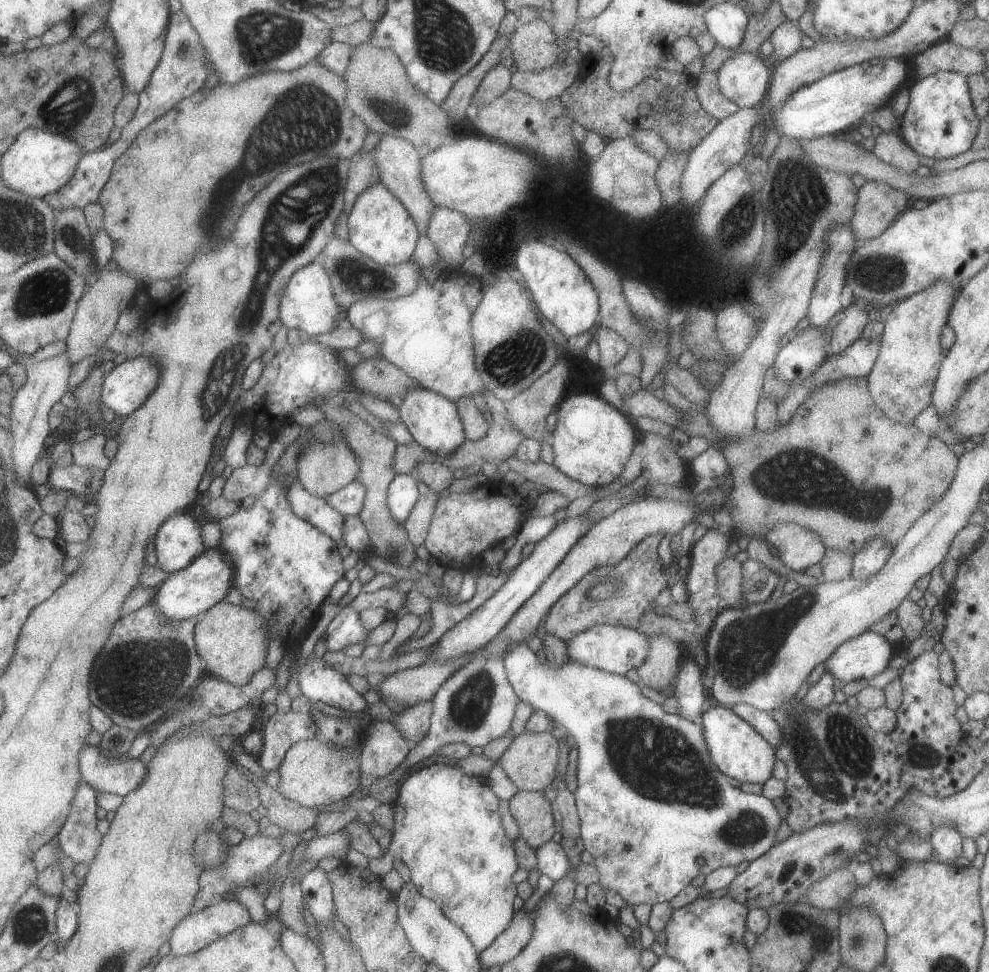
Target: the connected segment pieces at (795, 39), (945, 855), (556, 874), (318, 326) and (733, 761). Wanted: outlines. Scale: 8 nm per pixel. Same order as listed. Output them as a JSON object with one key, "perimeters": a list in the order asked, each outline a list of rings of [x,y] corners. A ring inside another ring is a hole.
{"perimeters":[[[[787,19],[781,24],[770,37],[773,44],[774,61],[783,60],[794,54],[800,48],[806,47],[807,39],[805,34],[799,29],[796,21]]],[[[939,826],[929,841],[932,845],[932,854],[928,862],[922,862],[922,865],[928,863],[952,865],[963,856],[962,853],[963,836],[951,826]]],[[[550,841],[543,844],[536,853],[541,871],[552,878],[553,882],[566,878],[572,872],[572,859],[563,843]]],[[[314,261],[312,264],[301,268],[291,278],[281,304],[281,311],[286,327],[304,330],[312,338],[342,326],[344,317],[341,314],[344,313],[344,307],[338,300],[329,270],[321,261]]],[[[720,705],[704,710],[700,719],[711,759],[727,777],[737,785],[741,783],[763,785],[772,777],[777,754],[775,748],[764,739],[756,728],[734,714],[732,709]]]]}

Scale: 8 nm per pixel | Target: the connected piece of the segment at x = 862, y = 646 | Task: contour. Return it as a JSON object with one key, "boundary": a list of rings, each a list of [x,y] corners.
{"boundary":[[[866,631],[842,643],[824,662],[826,671],[849,683],[882,674],[894,656],[894,646],[880,633]]]}

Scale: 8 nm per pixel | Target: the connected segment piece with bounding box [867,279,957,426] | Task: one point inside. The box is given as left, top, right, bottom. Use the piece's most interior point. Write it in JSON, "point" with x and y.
{"point":[902,381]}

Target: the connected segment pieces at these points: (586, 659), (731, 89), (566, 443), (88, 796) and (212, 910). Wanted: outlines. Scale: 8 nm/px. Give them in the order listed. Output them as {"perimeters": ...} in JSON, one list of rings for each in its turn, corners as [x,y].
{"perimeters":[[[[609,624],[598,625],[589,628],[588,631],[582,631],[580,635],[575,636],[569,643],[567,642],[567,645],[570,659],[576,659],[585,665],[592,665],[619,675],[626,675],[628,670],[637,670],[645,662],[650,650],[649,636],[632,627]]],[[[743,52],[734,55],[733,57],[725,57],[719,69],[716,72],[718,79],[718,88],[721,93],[735,102],[739,108],[756,107],[762,103],[771,83],[772,65],[760,58],[758,54],[751,52]]],[[[580,394],[563,401],[555,431],[554,465],[589,487],[609,485],[622,474],[638,434],[631,417],[596,394]]],[[[83,780],[73,814],[59,836],[64,850],[77,863],[92,864],[105,842],[105,834],[99,827],[99,793],[88,781]]],[[[234,897],[226,898],[222,902],[201,911],[194,910],[175,928],[170,942],[172,952],[176,956],[186,956],[200,952],[223,936],[236,932],[240,927],[248,926],[252,921],[253,914],[250,907]]]]}

